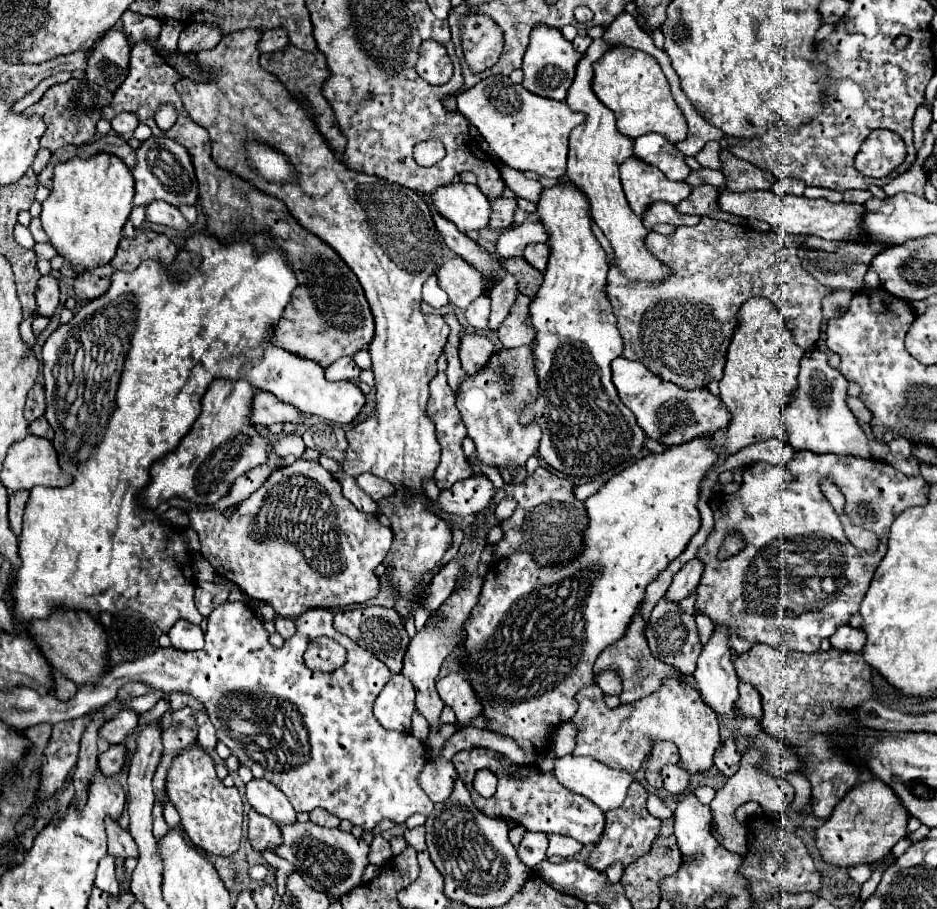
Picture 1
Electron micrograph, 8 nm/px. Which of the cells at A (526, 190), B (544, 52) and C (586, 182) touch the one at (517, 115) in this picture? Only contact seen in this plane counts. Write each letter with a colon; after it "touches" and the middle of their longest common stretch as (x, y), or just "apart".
A: touches (512, 167)
B: touches (540, 95)
C: touches (571, 131)

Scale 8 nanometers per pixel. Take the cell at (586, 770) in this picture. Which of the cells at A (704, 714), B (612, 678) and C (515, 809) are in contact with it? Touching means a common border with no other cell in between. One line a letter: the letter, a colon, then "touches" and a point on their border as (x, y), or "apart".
A: touches (603, 763)
B: apart
C: touches (577, 793)

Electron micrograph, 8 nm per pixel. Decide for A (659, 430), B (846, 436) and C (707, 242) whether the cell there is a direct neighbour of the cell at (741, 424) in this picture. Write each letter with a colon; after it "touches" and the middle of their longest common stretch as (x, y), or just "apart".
A: touches (726, 409)
B: touches (790, 398)
C: touches (782, 321)

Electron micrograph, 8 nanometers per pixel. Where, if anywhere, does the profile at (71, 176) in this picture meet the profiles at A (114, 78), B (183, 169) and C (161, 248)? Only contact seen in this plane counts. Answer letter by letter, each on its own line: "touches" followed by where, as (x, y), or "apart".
A: apart
B: touches (133, 187)
C: touches (116, 251)

